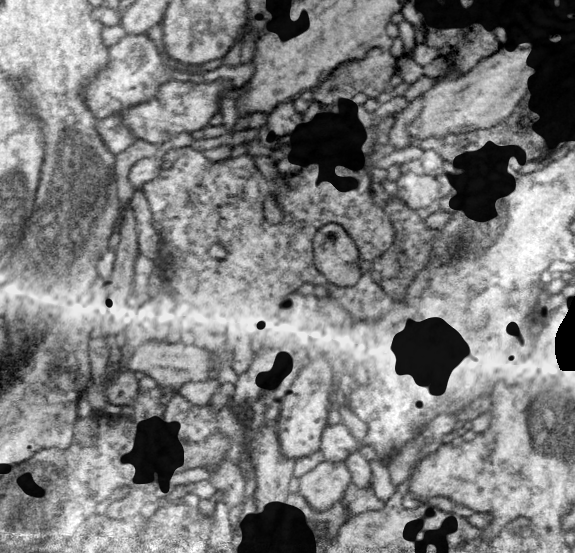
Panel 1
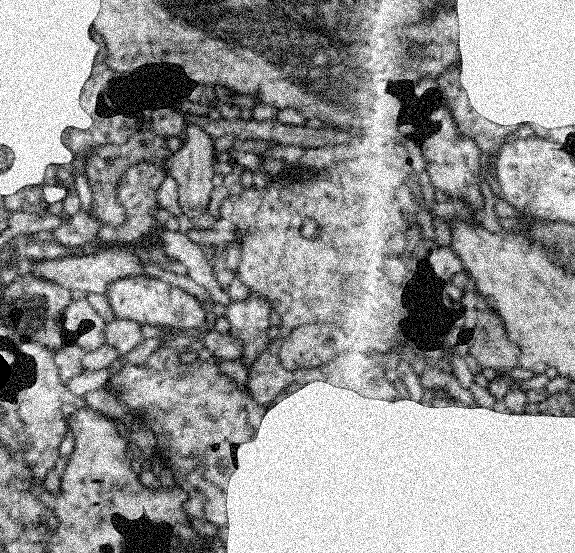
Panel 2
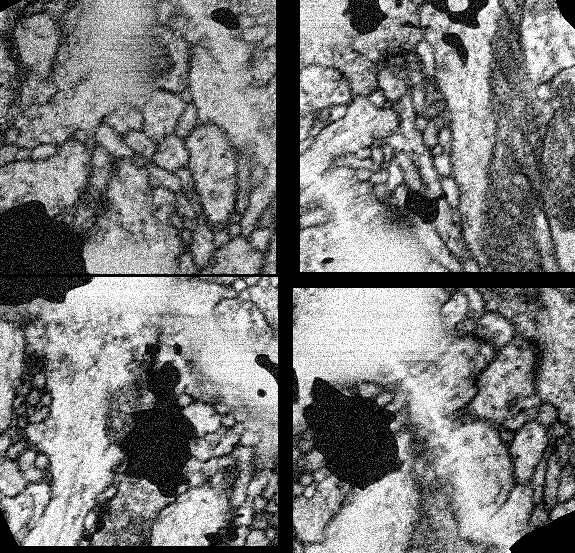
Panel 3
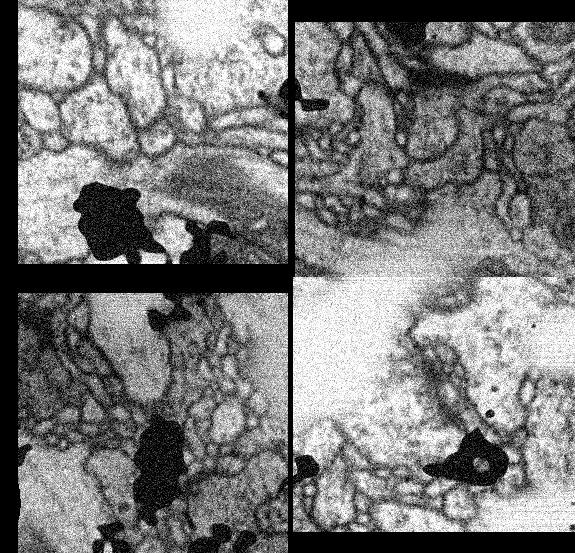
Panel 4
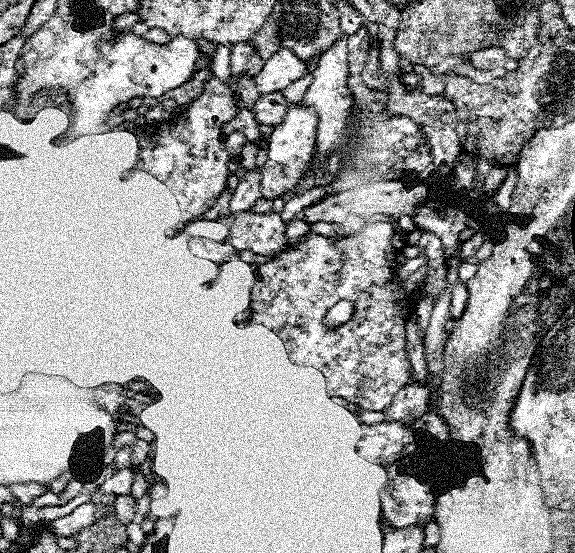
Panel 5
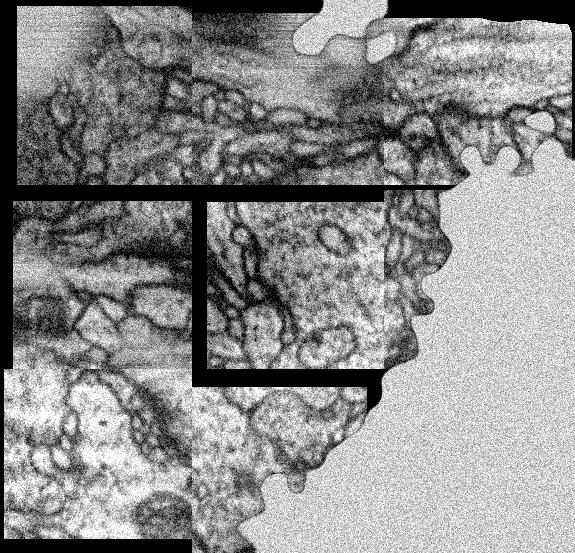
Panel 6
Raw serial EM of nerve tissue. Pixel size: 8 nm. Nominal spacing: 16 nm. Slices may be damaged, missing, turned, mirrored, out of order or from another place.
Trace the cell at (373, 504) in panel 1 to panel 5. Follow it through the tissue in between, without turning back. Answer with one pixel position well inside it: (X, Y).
(243, 63)

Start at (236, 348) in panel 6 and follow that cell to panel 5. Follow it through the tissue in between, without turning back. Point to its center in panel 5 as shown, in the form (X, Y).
(247, 190)

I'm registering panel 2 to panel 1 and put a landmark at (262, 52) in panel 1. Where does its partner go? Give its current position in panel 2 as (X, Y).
(510, 238)

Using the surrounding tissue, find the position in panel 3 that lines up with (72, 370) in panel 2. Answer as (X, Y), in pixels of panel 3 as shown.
(116, 123)

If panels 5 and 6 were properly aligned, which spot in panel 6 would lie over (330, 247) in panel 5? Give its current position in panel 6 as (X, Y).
(267, 255)

